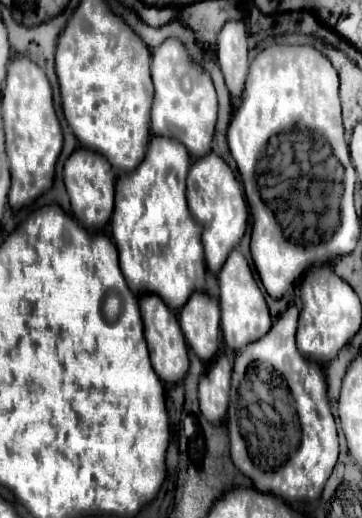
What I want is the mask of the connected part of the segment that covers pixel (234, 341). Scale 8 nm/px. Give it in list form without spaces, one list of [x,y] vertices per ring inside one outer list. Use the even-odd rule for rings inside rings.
[[[240,249],[232,251],[228,255],[224,267],[218,273],[218,283],[220,283],[220,311],[222,311],[222,333],[224,333],[224,343],[230,351],[240,351],[248,343],[258,341],[264,337],[270,327],[272,327],[272,317],[266,307],[264,295],[252,275],[252,269],[246,261],[246,257],[240,253]]]

